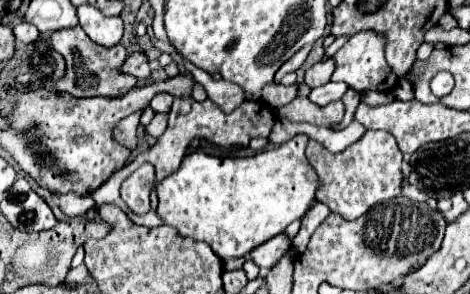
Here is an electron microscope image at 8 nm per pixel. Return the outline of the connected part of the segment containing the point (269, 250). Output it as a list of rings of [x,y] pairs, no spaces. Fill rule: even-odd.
[[[282,232],[278,236],[274,236],[272,240],[260,244],[260,248],[254,248],[250,252],[250,258],[258,264],[258,268],[262,272],[266,272],[290,250],[290,246],[292,246],[292,238],[286,236],[286,232]]]

